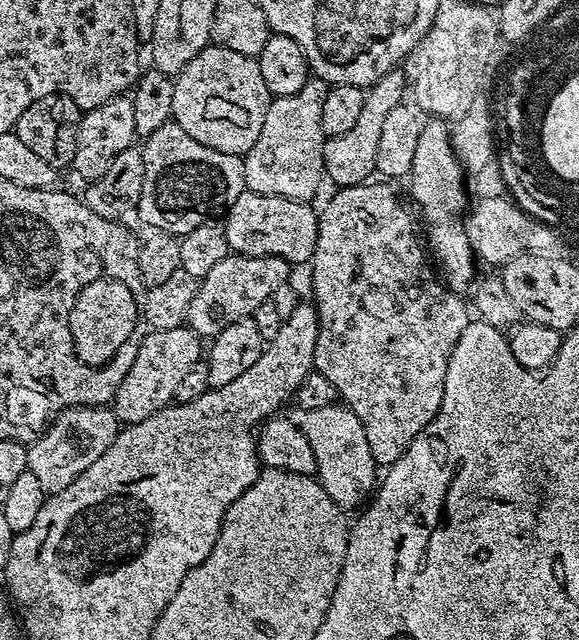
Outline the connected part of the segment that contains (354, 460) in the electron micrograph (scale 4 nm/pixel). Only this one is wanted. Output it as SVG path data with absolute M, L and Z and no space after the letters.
M342 402L309 408L302 415L301 427L305 438L309 438L309 446L313 446L313 455L317 458L315 476L323 492L333 498L338 508L358 509L377 487L377 465L369 451L361 418L357 418L357 414L353 414L353 410Z

